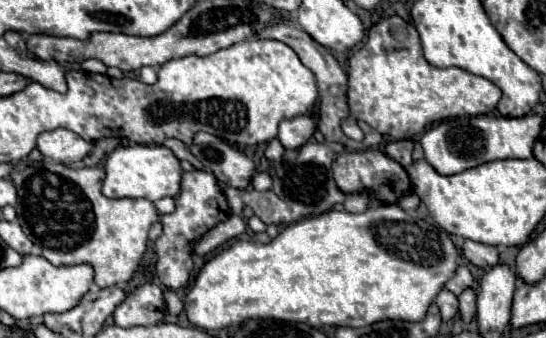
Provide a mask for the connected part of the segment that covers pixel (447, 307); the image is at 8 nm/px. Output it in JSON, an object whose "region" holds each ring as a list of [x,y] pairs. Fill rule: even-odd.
{"region":[[[443,288],[443,290],[437,294],[435,304],[439,306],[443,320],[455,318],[455,314],[457,314],[457,310],[459,310],[459,300],[457,300],[457,296],[455,296],[453,292],[449,292],[447,288]]]}

